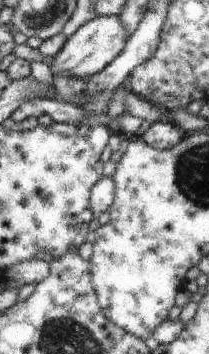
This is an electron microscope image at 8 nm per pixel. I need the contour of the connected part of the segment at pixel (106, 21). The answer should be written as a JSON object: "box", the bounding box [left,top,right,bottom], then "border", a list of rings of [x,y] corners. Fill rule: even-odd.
{"box":[50,16,128,80],"border":[[[98,16],[82,24],[74,34],[67,37],[62,50],[56,54],[50,70],[52,76],[56,74],[70,74],[80,80],[88,80],[91,76],[98,74],[103,68],[111,63],[126,44],[128,40],[126,28],[122,26],[119,16]]]}

